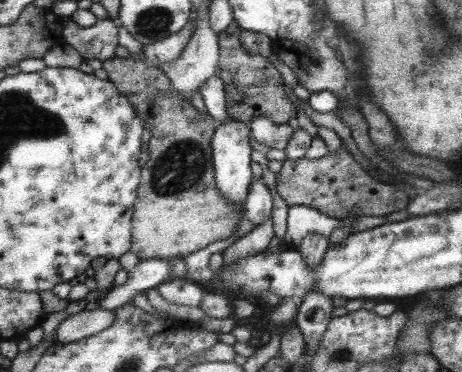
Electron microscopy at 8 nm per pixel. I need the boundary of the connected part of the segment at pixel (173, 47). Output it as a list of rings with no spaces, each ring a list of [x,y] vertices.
[[[195,16],[192,19],[192,23],[188,23],[188,27],[183,27],[182,30],[175,34],[170,34],[167,38],[160,39],[159,42],[142,47],[143,62],[146,65],[150,65],[150,67],[158,68],[160,63],[174,61],[174,59],[178,58],[178,55],[189,43],[192,32],[194,32],[194,22],[196,22]]]

